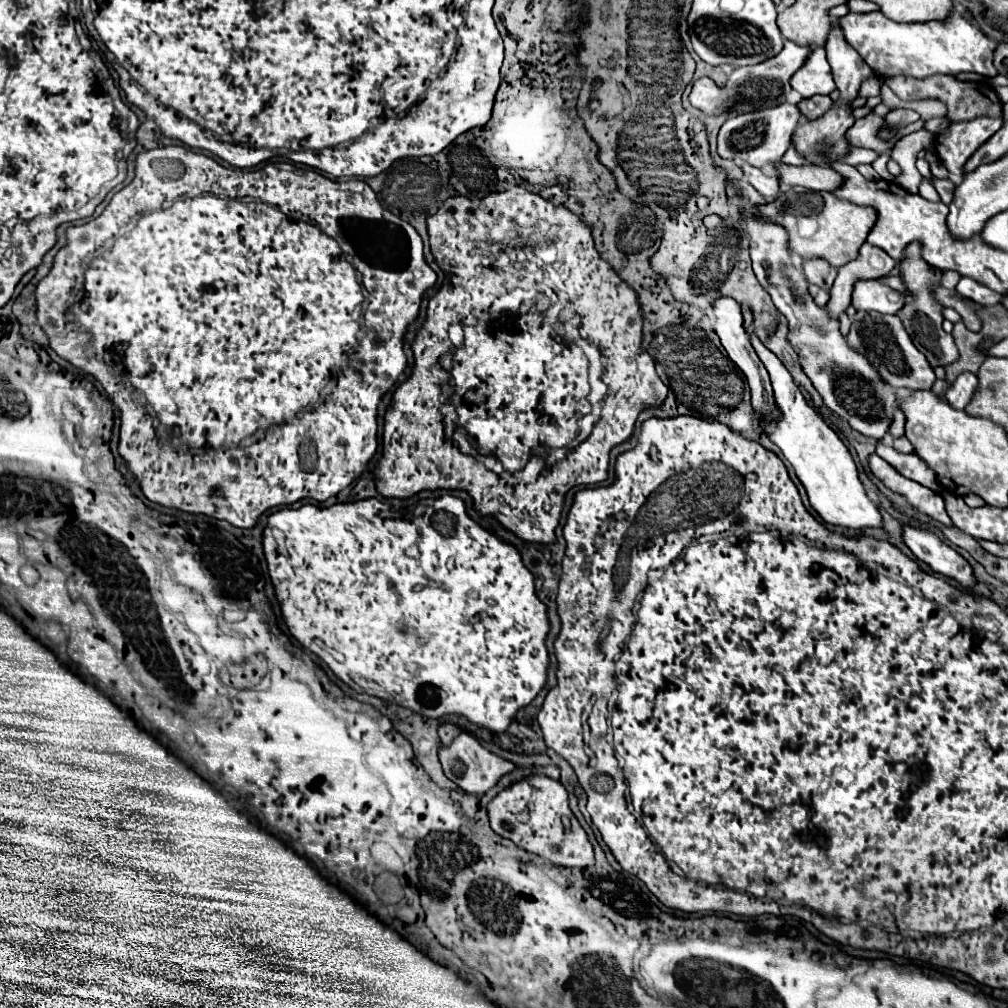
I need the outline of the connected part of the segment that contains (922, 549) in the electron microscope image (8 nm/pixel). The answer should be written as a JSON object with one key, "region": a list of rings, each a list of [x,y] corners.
{"region":[[[902,524],[902,540],[912,550],[912,554],[926,562],[934,572],[942,576],[950,576],[958,580],[962,586],[972,590],[974,586],[974,574],[970,564],[948,544],[944,544],[936,534],[926,532],[916,526]]]}

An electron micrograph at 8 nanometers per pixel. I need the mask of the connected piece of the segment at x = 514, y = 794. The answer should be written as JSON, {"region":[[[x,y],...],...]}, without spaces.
{"region":[[[538,774],[526,776],[524,780],[518,780],[508,788],[504,788],[500,794],[496,794],[488,802],[486,810],[488,810],[488,820],[492,830],[502,838],[512,840],[526,852],[538,854],[550,860],[552,864],[560,864],[568,868],[574,866],[586,868],[594,864],[592,844],[584,828],[572,814],[568,806],[568,792],[560,780],[538,776]]]}

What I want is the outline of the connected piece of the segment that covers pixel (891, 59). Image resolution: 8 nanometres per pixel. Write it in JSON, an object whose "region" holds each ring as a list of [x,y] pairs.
{"region":[[[882,12],[870,14],[848,14],[840,18],[844,36],[848,44],[862,56],[862,60],[880,72],[882,76],[914,76],[926,78],[932,74],[958,74],[958,72],[976,72],[986,78],[994,78],[998,70],[992,64],[996,42],[980,34],[976,26],[964,20],[958,12],[952,12],[950,18],[942,22],[926,24],[898,24],[886,18]]]}

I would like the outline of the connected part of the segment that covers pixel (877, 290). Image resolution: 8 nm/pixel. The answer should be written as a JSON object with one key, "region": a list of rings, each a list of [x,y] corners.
{"region":[[[878,280],[856,282],[852,294],[852,304],[856,310],[874,310],[880,314],[898,314],[904,302],[904,294],[892,290],[890,286]]]}

